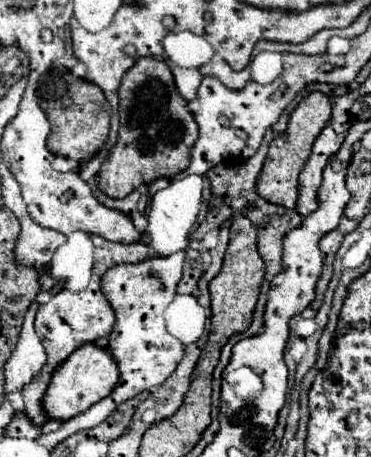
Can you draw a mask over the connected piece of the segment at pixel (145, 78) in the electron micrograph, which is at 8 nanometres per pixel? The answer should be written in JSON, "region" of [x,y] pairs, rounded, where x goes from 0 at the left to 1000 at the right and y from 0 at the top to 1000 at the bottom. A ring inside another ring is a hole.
{"region":[[[380,125],[380,133],[337,160],[321,190],[321,265],[332,274],[332,309],[369,317],[402,348],[418,392],[472,387],[509,365],[509,339],[536,300],[536,274],[504,243],[504,221],[482,208],[466,160],[445,133]],[[423,317],[429,335],[418,335]]]}

